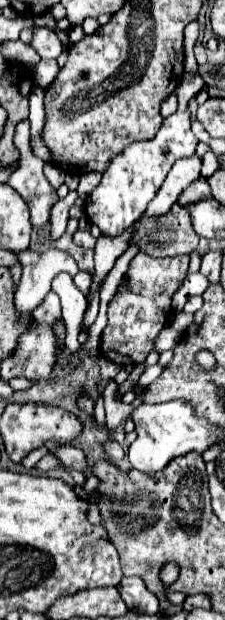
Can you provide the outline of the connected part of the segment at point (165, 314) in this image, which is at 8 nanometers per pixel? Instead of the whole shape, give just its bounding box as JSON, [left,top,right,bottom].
[102,252,188,364]

